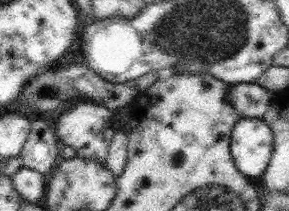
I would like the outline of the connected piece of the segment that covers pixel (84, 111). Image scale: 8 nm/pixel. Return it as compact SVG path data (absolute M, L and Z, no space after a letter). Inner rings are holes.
M76 103L68 113L54 117L58 139L72 147L76 157L106 167L108 147L116 135L110 115L108 109L94 103Z

